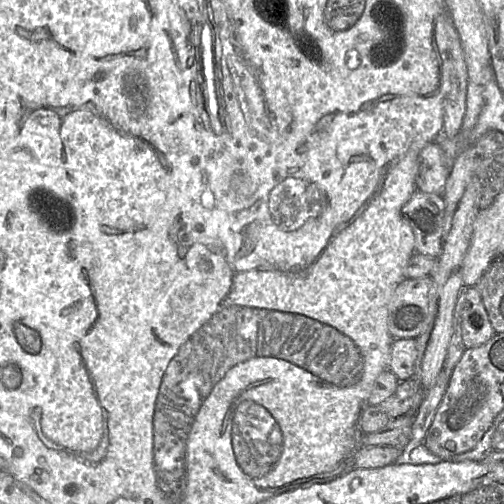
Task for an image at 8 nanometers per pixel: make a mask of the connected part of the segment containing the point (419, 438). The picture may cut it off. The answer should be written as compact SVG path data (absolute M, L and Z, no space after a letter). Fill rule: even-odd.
M444 365L435 384L425 393L423 401L414 414L411 438L405 447L405 451L410 451L416 446L423 444L428 429L447 390L450 376L451 373L448 373Z

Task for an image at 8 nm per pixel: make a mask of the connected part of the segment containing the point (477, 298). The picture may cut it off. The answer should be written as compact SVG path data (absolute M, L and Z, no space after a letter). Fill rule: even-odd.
M475 286L465 288L463 297L462 338L465 349L469 349L489 341L495 331L478 289Z

